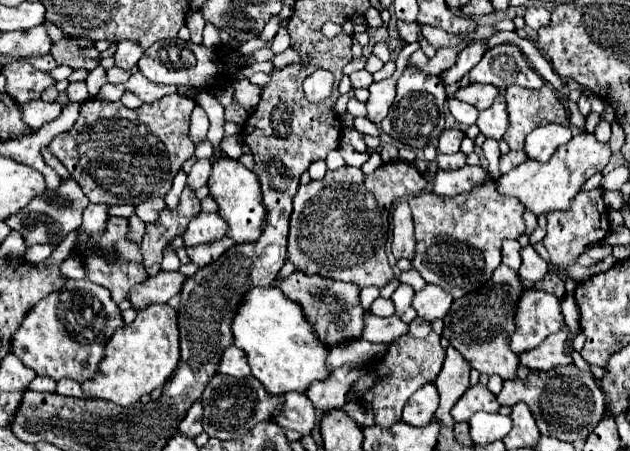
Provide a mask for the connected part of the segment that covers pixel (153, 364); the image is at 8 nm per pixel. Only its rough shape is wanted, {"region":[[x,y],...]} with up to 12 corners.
{"region":[[140,309],[106,345],[86,397],[132,405],[180,363],[178,315]]}

